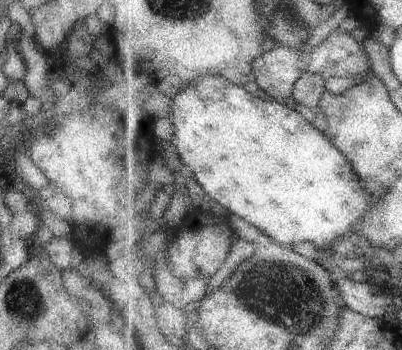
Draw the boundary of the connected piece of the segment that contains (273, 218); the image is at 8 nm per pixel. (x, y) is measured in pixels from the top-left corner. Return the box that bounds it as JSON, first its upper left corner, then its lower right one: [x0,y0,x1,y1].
[170,75,374,253]

